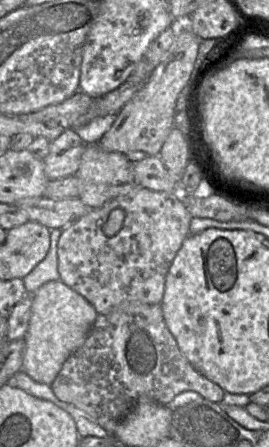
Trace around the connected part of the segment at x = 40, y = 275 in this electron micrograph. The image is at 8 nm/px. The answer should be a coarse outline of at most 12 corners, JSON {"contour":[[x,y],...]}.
{"contour":[[50,229],[46,257],[23,278],[28,294],[60,281],[58,241],[62,229]]}

